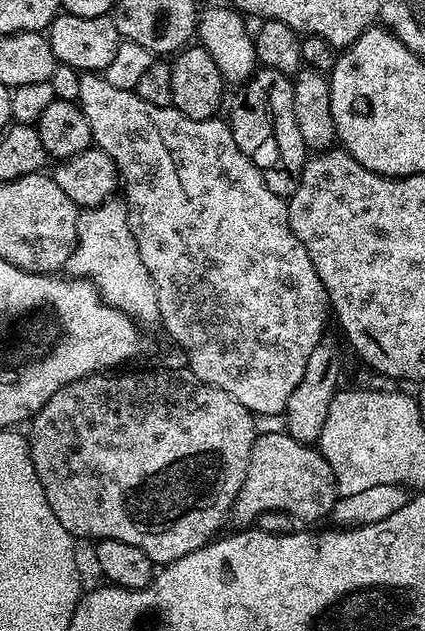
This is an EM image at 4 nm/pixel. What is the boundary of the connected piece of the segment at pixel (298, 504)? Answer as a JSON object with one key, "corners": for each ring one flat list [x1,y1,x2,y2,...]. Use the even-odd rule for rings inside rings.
{"corners":[[287,432,258,434,243,488,239,488,239,496,233,502,231,514,241,524,253,524,263,512,282,510,302,523,313,524,309,522,317,522,320,518,328,519,332,515,333,505,337,503,338,497,331,465,316,445,295,440]]}

